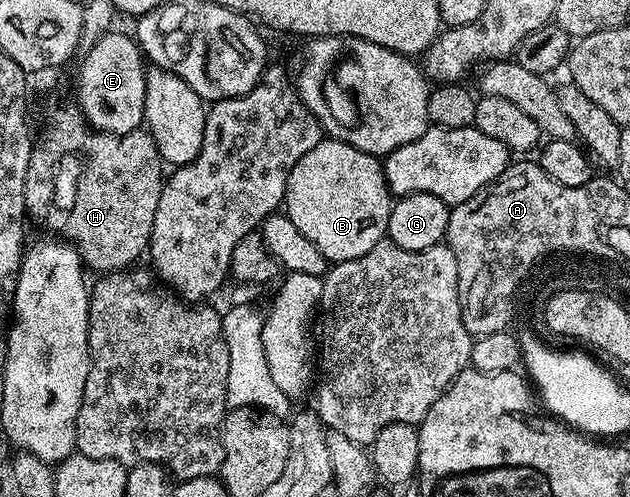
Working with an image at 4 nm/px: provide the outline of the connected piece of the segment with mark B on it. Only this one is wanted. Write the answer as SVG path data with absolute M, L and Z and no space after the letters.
M326 137L315 144L315 148L311 148L311 152L307 152L307 156L303 156L289 173L283 203L284 213L288 214L291 224L295 224L295 228L299 228L303 236L307 236L307 240L311 240L311 244L315 244L315 248L323 252L326 263L355 260L371 252L371 248L375 248L375 244L386 237L390 209L391 195L389 186L385 183L382 159L351 144L340 142L338 138Z

